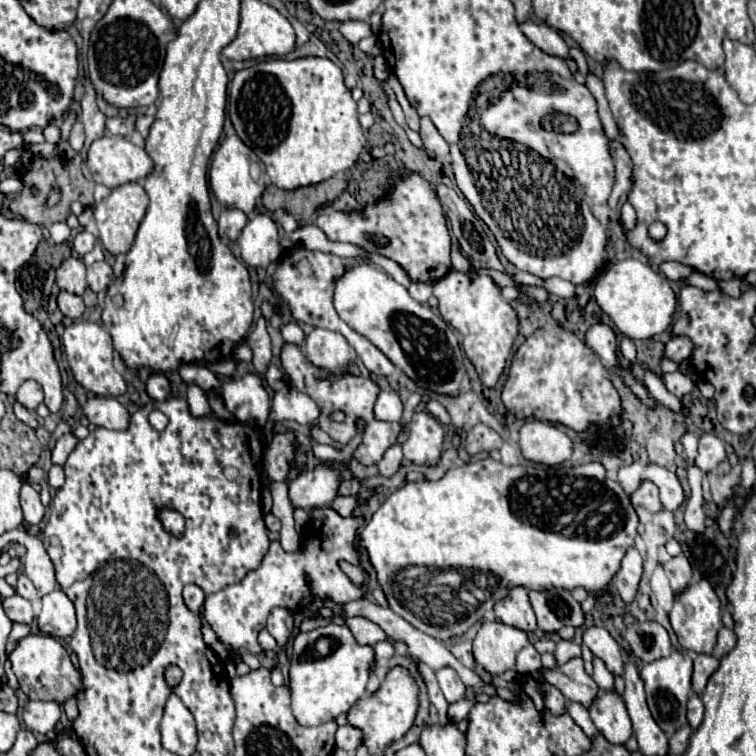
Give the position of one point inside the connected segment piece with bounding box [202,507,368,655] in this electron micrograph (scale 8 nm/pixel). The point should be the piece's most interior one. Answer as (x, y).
(237, 613)

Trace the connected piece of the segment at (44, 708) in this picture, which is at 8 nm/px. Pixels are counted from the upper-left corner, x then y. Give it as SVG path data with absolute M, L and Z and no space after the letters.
M28 701L24 705L22 711L22 719L26 723L26 727L32 733L40 733L46 735L50 731L54 731L58 719L62 715L62 709L58 703L44 703L44 701Z

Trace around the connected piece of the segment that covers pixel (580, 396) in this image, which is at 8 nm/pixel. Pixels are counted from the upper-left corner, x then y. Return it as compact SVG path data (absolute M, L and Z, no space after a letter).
M564 327L536 329L514 353L502 387L504 407L520 421L538 419L560 423L578 433L590 425L618 427L622 403L600 357Z

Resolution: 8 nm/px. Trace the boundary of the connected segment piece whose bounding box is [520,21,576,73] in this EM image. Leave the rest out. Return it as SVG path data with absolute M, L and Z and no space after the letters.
M534 21L520 23L520 29L536 47L540 47L542 51L546 51L550 55L558 55L558 57L566 59L572 73L576 71L576 63L572 59L568 59L568 45L564 43L564 39L560 37L560 33L556 29L552 29L546 23L534 23Z

